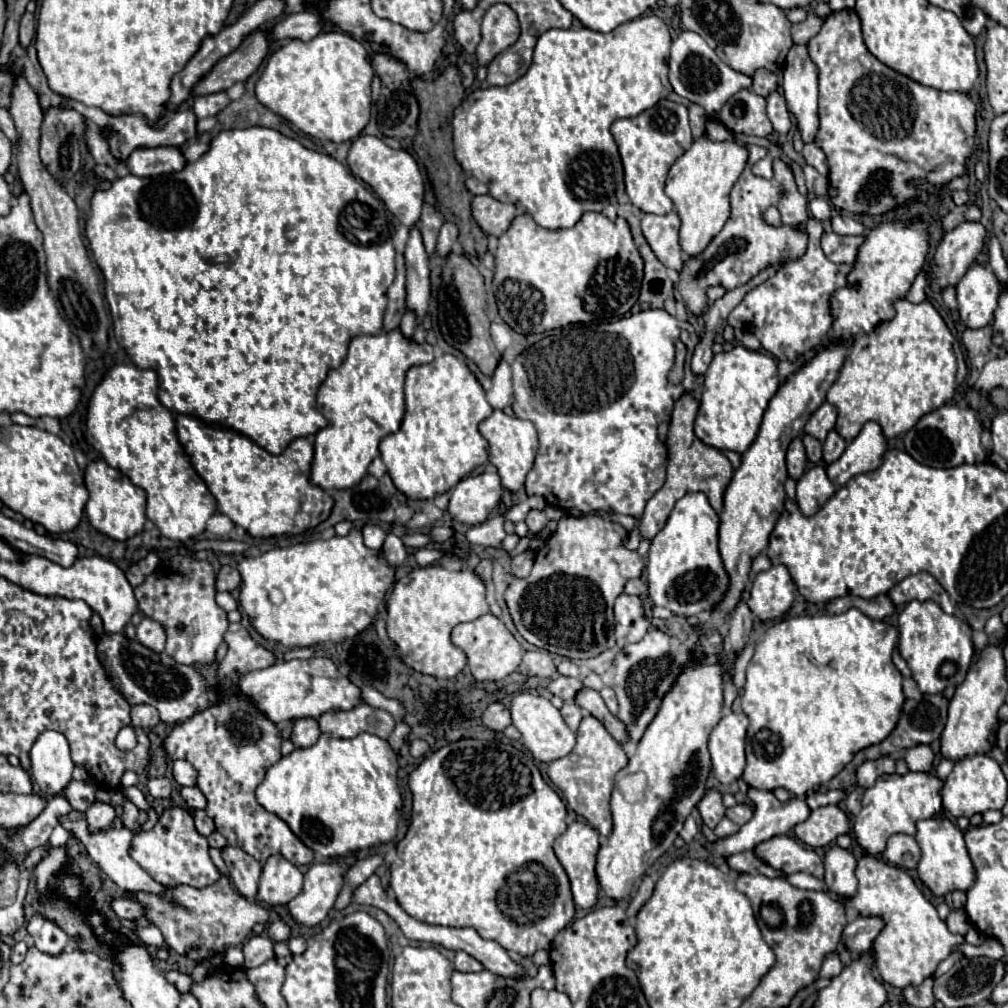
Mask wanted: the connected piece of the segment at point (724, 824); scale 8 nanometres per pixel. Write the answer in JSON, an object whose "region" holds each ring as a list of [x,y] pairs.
{"region":[[[722,818],[720,824],[714,828],[714,832],[716,832],[716,836],[720,836],[720,838],[728,838],[728,836],[732,836],[732,834],[738,832],[738,824],[730,822],[728,818]]]}

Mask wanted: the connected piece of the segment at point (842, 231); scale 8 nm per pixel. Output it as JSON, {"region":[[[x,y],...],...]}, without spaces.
{"region":[[[834,216],[832,218],[832,230],[840,236],[860,236],[860,234],[864,234],[864,226],[850,216]]]}

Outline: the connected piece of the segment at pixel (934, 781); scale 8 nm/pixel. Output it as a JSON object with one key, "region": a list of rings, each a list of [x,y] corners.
{"region":[[[908,772],[906,776],[882,776],[878,782],[864,792],[862,798],[862,810],[854,820],[854,834],[856,842],[862,846],[862,850],[870,856],[878,856],[886,850],[886,842],[894,834],[916,834],[916,820],[918,818],[930,818],[934,812],[942,808],[940,800],[940,788],[942,780],[938,780],[934,774],[914,774]]]}

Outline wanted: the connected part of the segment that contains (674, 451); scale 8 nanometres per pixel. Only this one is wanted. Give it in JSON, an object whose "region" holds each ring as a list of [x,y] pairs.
{"region":[[[684,394],[672,412],[672,420],[670,420],[670,428],[668,428],[668,436],[666,436],[666,448],[668,448],[668,474],[666,474],[666,482],[664,486],[648,500],[646,510],[640,518],[640,536],[642,540],[652,540],[658,530],[662,530],[662,526],[666,524],[674,504],[688,492],[704,492],[708,496],[710,506],[720,512],[724,506],[724,492],[732,480],[734,468],[728,462],[728,458],[712,448],[706,446],[702,440],[698,440],[694,436],[694,418],[696,418],[696,410],[698,410],[698,400],[692,394]]]}

